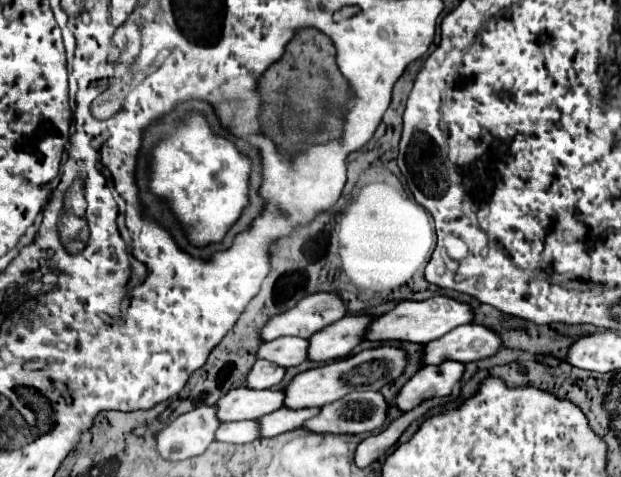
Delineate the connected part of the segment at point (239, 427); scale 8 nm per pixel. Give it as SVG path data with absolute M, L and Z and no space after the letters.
M254 420L244 422L226 422L220 424L216 430L216 442L232 442L232 444L246 444L252 440L258 440L258 424Z

